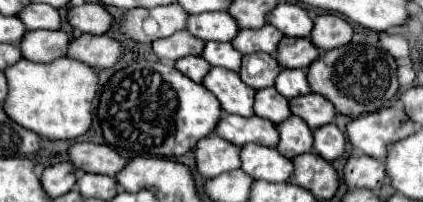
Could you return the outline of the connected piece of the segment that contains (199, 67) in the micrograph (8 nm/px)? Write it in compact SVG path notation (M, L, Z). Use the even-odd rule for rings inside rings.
M184 56L184 58L180 58L176 62L176 70L180 70L184 76L188 76L190 80L194 80L194 82L200 84L202 78L204 78L204 74L208 74L210 66L200 56Z

